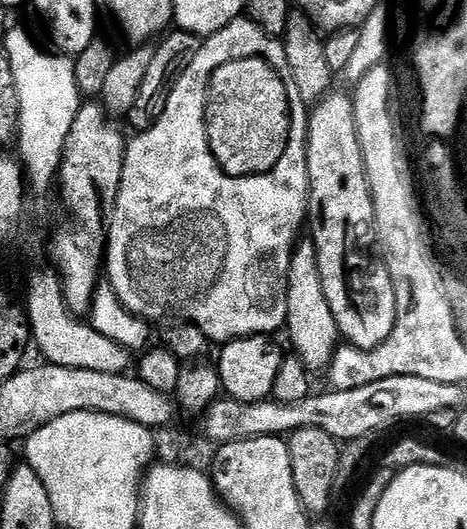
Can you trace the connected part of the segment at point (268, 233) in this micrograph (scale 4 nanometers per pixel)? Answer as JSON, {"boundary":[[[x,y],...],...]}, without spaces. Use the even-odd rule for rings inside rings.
{"boundary":[[[236,18],[226,24],[226,28],[201,41],[192,62],[172,86],[160,119],[128,142],[122,184],[112,221],[108,224],[106,276],[118,300],[122,300],[131,314],[137,314],[152,324],[163,318],[189,322],[202,328],[213,344],[232,342],[235,338],[272,336],[275,330],[285,329],[290,260],[301,237],[300,229],[303,226],[305,229],[308,217],[309,113],[302,96],[298,96],[294,76],[290,76],[283,41],[262,32],[251,18]],[[246,57],[264,58],[285,82],[289,94],[292,114],[289,143],[270,177],[262,174],[251,178],[231,178],[212,155],[204,126],[205,98],[212,74],[228,61]],[[275,185],[284,186],[284,194],[276,194]]]}

